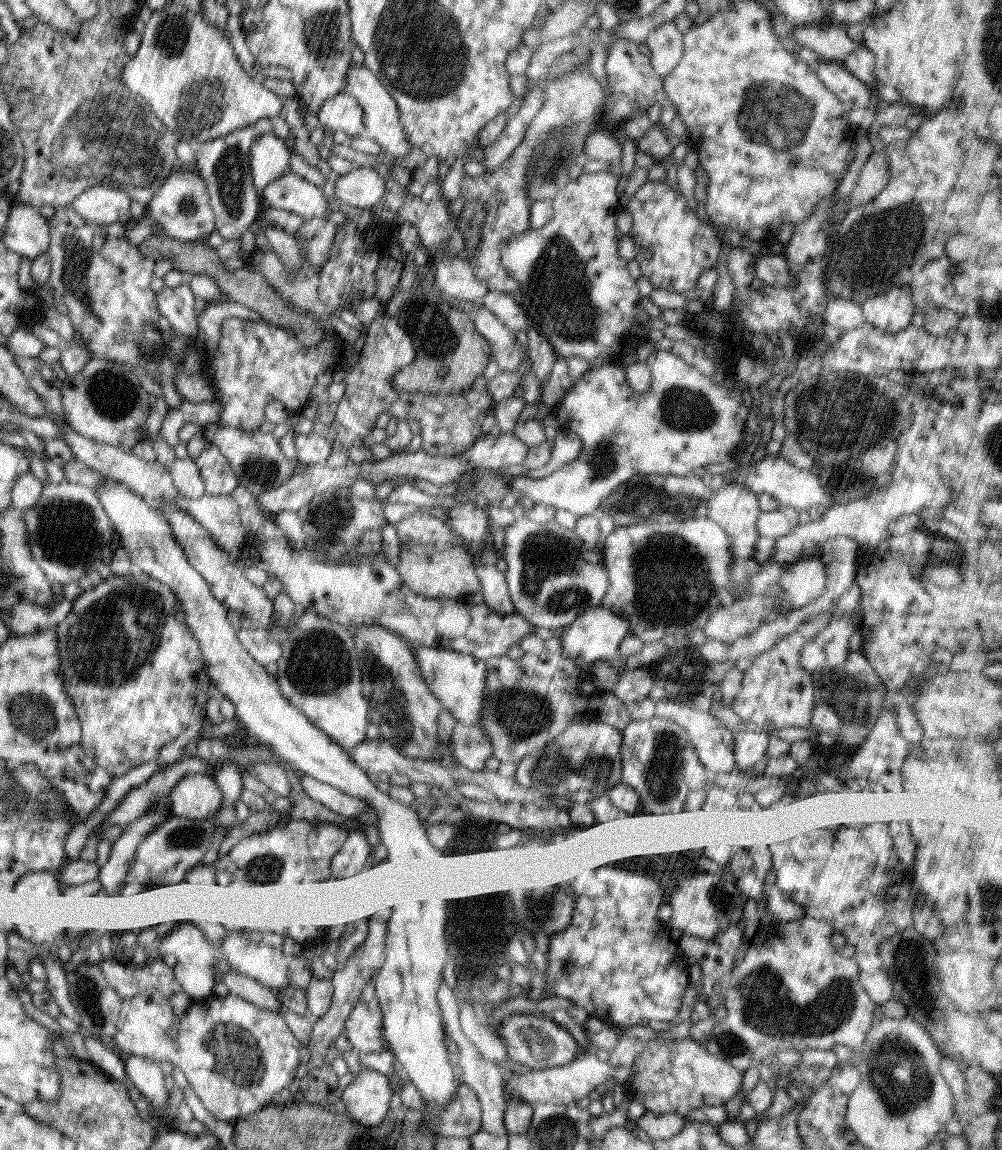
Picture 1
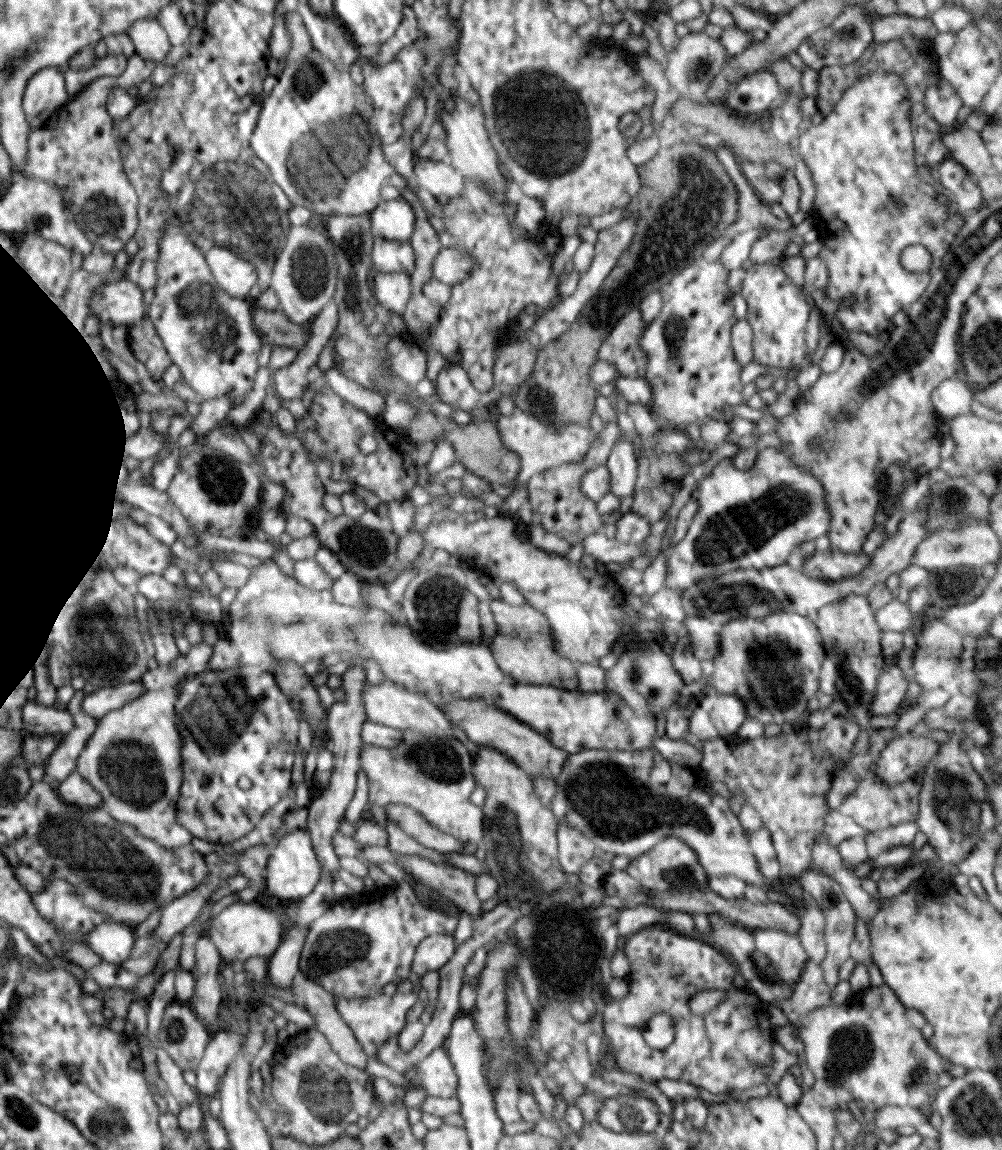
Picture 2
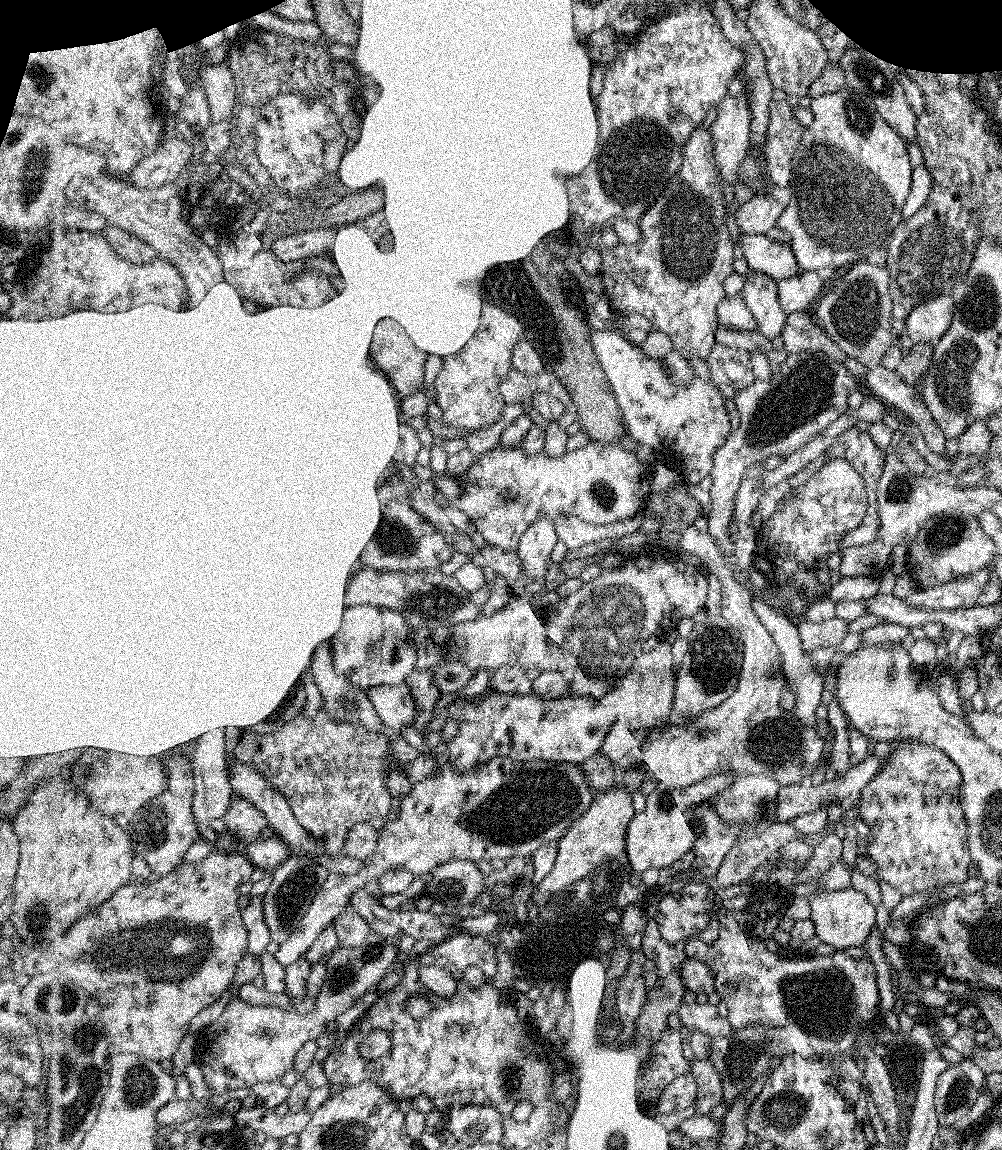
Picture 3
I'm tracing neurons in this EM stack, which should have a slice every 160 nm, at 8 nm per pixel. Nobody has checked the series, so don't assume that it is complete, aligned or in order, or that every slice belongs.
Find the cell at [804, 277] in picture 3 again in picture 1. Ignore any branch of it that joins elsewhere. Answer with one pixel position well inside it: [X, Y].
[292, 193]

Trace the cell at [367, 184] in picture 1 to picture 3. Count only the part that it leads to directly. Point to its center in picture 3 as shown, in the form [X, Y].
[731, 312]

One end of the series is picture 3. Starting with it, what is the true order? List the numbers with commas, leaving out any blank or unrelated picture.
3, 2, 1

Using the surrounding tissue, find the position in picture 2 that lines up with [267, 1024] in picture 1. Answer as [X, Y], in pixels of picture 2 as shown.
[352, 1062]

